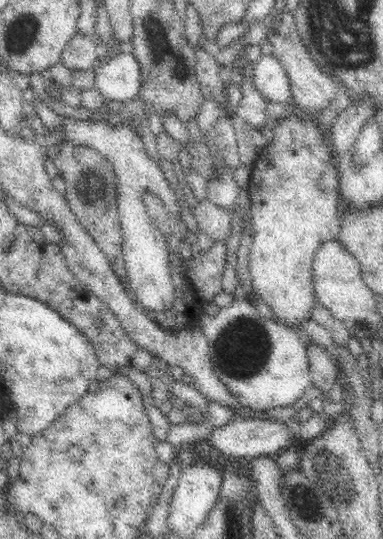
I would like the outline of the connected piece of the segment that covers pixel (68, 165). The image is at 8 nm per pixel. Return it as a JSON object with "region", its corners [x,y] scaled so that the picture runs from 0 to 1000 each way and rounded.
{"region":[[[178,262],[154,263],[128,275],[123,295],[136,297],[172,341],[175,378],[201,403],[209,417],[232,432],[251,455],[274,469],[308,519],[339,553],[350,553],[334,521],[321,475],[321,432],[305,382],[305,328],[295,302],[238,273],[191,269]]]}

